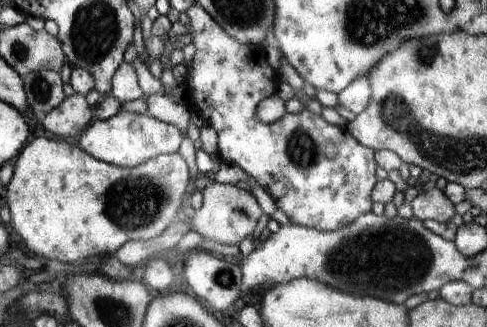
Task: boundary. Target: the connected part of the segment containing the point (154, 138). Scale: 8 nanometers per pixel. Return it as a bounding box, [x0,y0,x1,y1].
[78,110,184,168]

